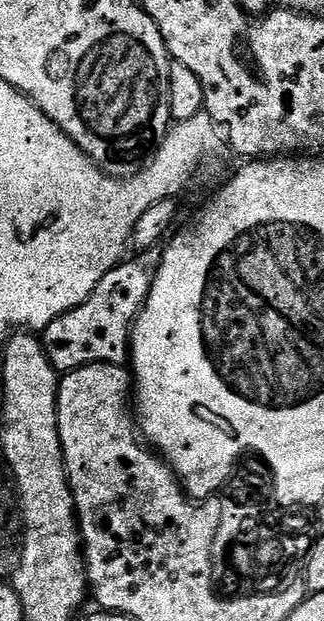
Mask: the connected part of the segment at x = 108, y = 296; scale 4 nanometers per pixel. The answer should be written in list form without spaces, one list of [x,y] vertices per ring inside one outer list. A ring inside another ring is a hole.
[[[146,255],[136,257],[136,260],[128,259],[109,270],[84,304],[61,314],[61,318],[49,322],[49,326],[42,329],[43,349],[56,372],[66,374],[90,364],[128,363],[131,327],[147,301],[157,267],[156,261],[147,260],[151,258]]]

